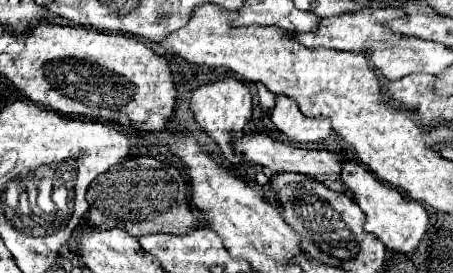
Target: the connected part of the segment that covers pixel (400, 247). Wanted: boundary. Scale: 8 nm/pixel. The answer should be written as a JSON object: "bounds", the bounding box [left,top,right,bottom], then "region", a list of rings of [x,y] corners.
{"bounds":[341,161,429,253],"region":[[[343,161],[341,165],[343,165],[341,181],[349,189],[353,201],[357,201],[357,205],[361,207],[361,211],[367,217],[365,231],[373,233],[377,239],[381,239],[385,243],[385,247],[391,251],[407,253],[407,251],[417,249],[421,237],[427,233],[427,227],[429,227],[429,217],[427,217],[425,207],[417,201],[409,201],[409,197],[405,197],[405,193],[401,193],[399,189],[393,189],[393,185],[379,181],[375,177],[375,173],[369,171],[363,163]]]}

